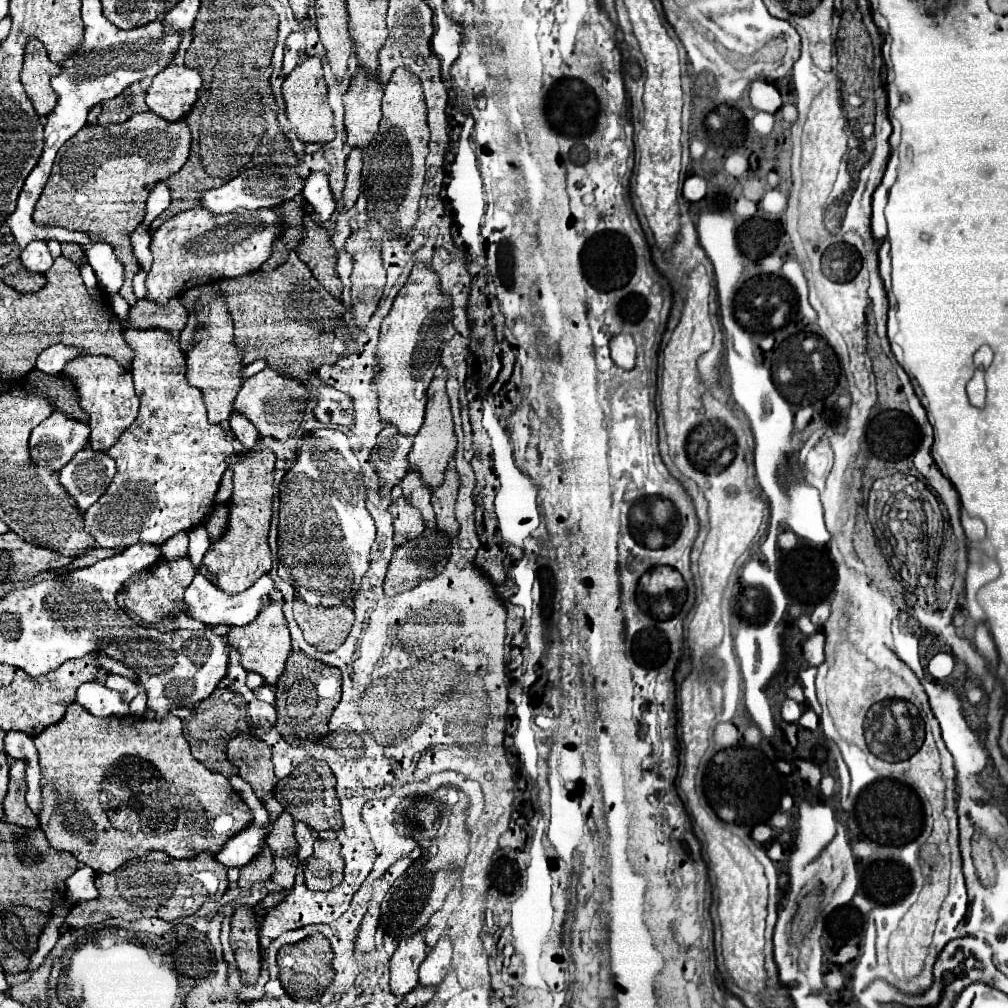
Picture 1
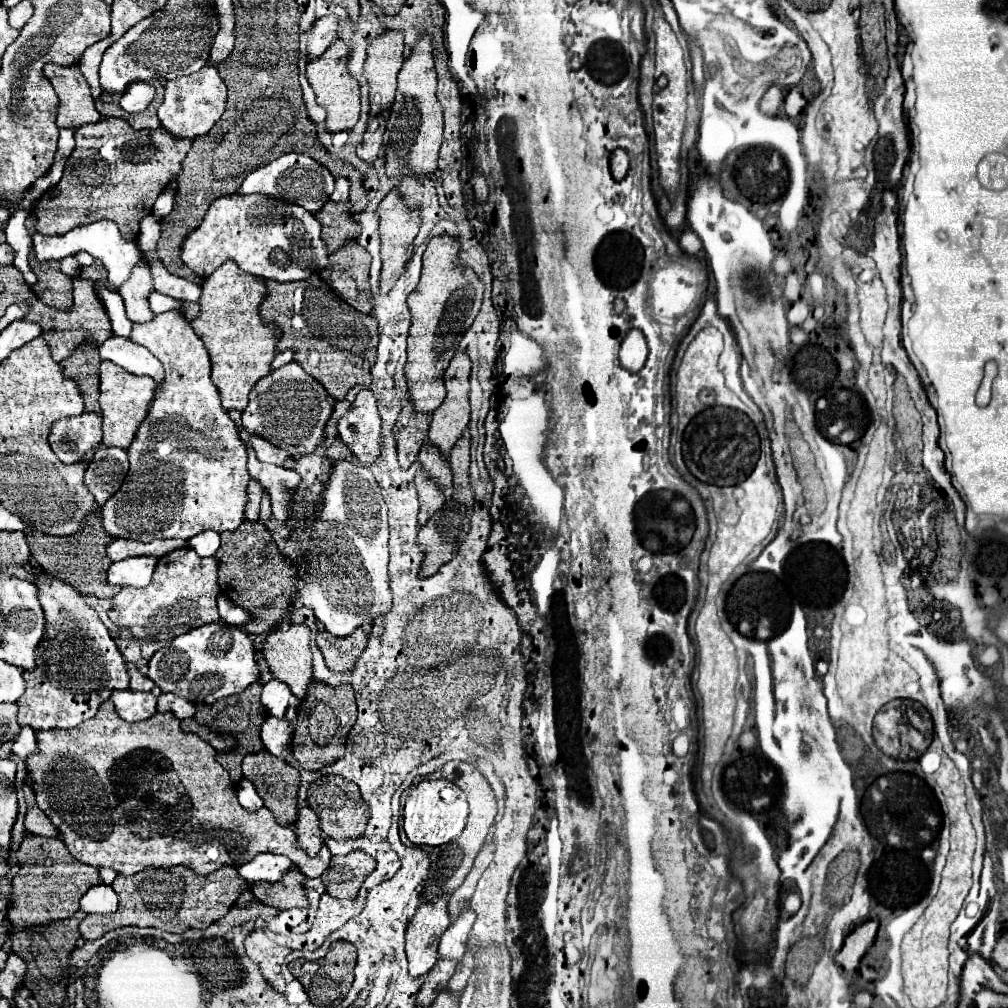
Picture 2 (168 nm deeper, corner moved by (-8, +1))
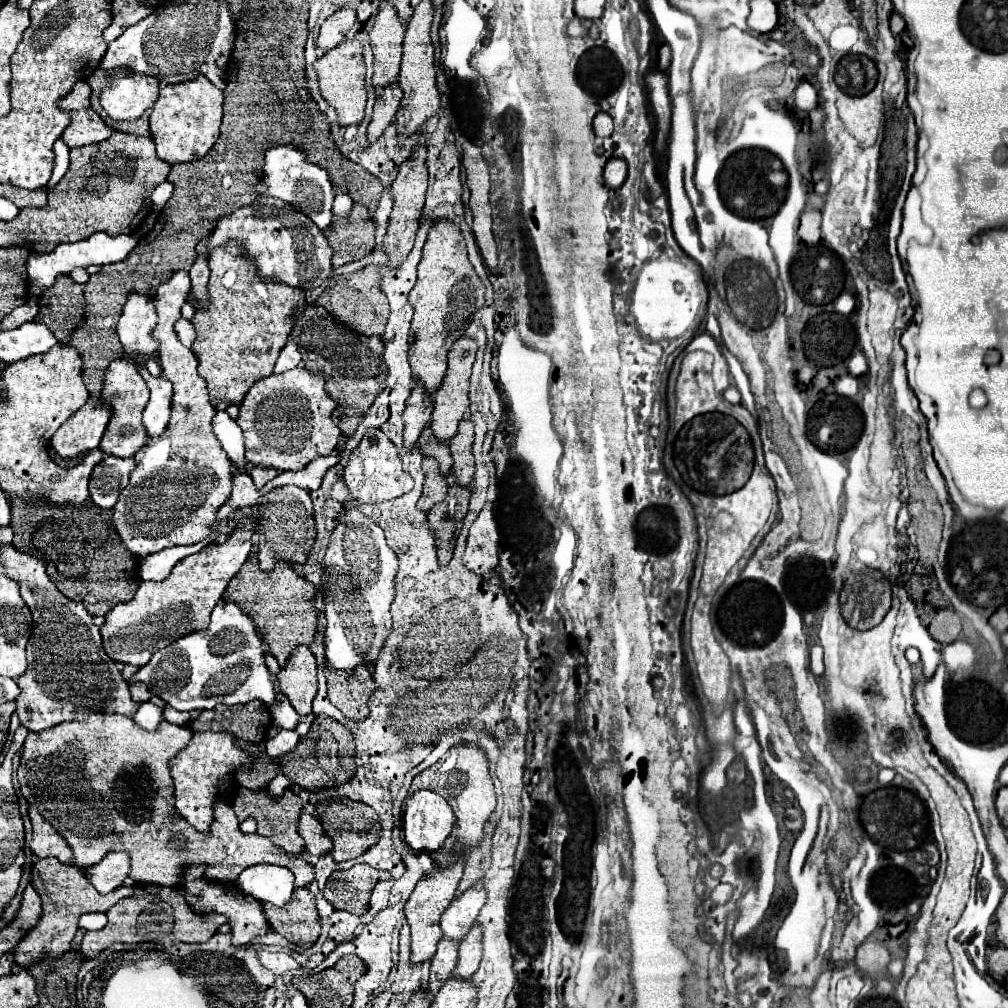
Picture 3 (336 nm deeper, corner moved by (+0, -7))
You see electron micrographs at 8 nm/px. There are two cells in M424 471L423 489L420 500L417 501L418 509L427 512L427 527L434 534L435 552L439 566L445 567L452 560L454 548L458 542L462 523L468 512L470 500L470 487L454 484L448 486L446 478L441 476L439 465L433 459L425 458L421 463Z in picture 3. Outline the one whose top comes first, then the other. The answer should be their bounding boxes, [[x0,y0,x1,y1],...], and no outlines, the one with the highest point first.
[[417,458,448,511],[427,484,469,567]]

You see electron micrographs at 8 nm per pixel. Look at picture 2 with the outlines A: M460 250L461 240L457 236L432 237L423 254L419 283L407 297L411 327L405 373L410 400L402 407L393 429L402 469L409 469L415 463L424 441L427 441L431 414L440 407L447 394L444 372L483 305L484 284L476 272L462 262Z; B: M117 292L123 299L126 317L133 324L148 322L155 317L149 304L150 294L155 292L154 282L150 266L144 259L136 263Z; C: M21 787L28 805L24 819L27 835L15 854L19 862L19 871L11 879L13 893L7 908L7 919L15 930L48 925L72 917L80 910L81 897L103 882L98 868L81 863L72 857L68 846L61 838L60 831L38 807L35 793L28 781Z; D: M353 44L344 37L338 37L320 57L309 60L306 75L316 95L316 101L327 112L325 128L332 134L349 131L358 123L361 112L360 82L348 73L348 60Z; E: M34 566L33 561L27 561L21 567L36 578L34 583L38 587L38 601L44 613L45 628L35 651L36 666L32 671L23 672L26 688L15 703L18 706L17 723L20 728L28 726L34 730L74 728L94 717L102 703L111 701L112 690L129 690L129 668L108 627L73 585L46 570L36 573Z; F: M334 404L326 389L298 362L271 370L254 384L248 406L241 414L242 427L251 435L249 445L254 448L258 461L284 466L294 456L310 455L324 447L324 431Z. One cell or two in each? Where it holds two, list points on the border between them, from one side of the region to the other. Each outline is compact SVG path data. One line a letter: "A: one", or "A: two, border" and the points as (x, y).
A: two, border (410, 399), (410, 402), (418, 411), (430, 414)
B: one
C: two, border (27, 834), (44, 836), (60, 838)
D: one
E: one
F: two, border (251, 436), (257, 434), (264, 437), (270, 443), (283, 448), (291, 458)

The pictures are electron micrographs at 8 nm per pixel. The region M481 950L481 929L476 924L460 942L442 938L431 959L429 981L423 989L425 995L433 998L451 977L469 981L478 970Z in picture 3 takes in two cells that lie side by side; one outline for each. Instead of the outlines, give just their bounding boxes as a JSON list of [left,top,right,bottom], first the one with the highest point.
[[451,924,481,981],[425,938,459,998]]

